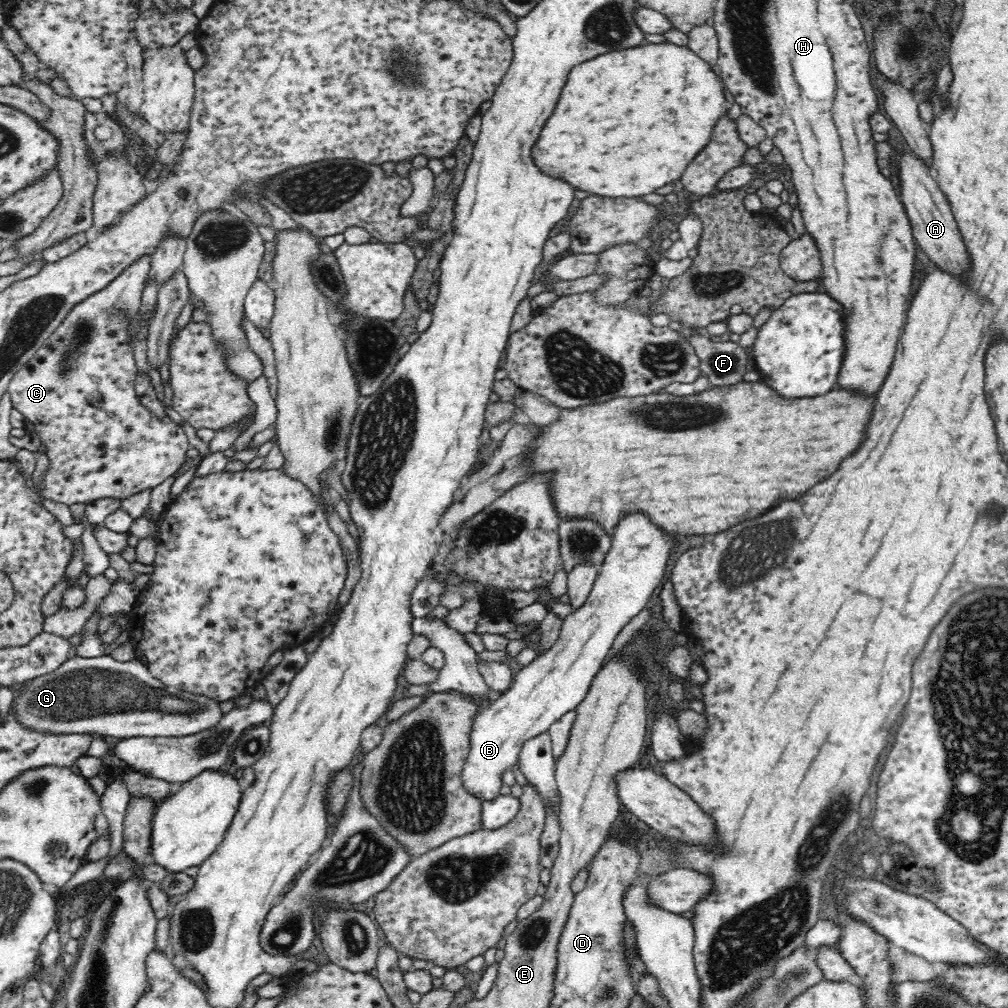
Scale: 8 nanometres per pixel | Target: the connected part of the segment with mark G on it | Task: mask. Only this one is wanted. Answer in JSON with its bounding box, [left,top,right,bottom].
[10,655,223,739]

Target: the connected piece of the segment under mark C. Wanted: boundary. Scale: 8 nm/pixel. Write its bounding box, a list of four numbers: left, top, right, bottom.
[7,257,190,507]

